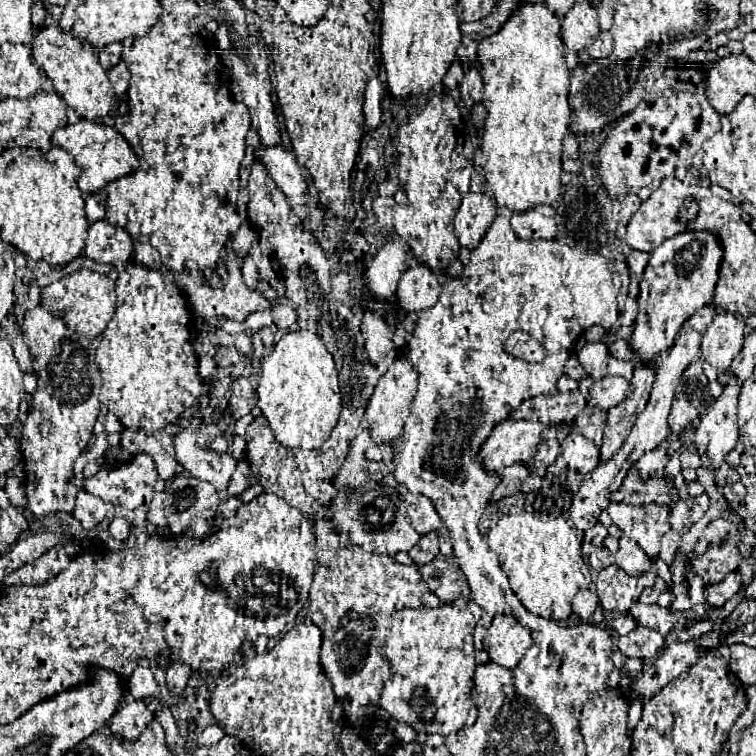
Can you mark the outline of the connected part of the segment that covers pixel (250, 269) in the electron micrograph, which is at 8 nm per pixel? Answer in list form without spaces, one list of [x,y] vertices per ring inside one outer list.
[[[247,255],[247,257],[243,257],[243,261],[241,261],[241,277],[243,277],[243,283],[247,285],[247,287],[255,287],[257,285],[257,279],[259,279],[259,267],[253,263],[253,259]]]

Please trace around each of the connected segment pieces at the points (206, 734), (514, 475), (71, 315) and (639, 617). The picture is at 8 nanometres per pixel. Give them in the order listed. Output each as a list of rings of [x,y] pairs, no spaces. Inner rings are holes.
[[[209,725],[209,727],[203,731],[203,735],[199,737],[199,745],[215,747],[215,745],[221,741],[223,735],[225,735],[225,729],[223,729],[223,727],[219,727],[219,725]]]
[[[513,463],[501,471],[501,481],[497,483],[493,491],[493,499],[501,499],[509,495],[525,477],[529,475],[529,469],[523,463]]]
[[[89,269],[73,271],[49,283],[47,287],[41,287],[39,303],[51,313],[63,317],[71,329],[75,329],[79,335],[85,335],[85,337],[101,335],[115,313],[115,295],[113,295],[111,281],[105,275],[89,271]]]
[[[635,601],[635,603],[629,607],[629,613],[633,615],[633,619],[635,619],[639,625],[649,627],[649,629],[655,629],[655,631],[659,631],[661,635],[667,635],[667,633],[677,625],[677,619],[675,619],[675,615],[671,613],[671,609],[661,607],[661,605],[645,605],[645,603]]]

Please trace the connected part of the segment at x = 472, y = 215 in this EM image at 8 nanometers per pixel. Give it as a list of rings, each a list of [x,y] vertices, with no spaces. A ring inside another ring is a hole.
[[[471,193],[463,197],[453,219],[457,241],[469,249],[477,247],[477,243],[483,239],[483,235],[487,233],[495,219],[497,211],[489,195]]]

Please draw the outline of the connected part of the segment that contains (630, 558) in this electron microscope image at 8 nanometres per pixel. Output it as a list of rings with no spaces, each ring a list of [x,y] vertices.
[[[625,535],[619,537],[619,547],[615,551],[615,563],[629,575],[645,573],[649,571],[649,565],[651,565],[647,555]]]

